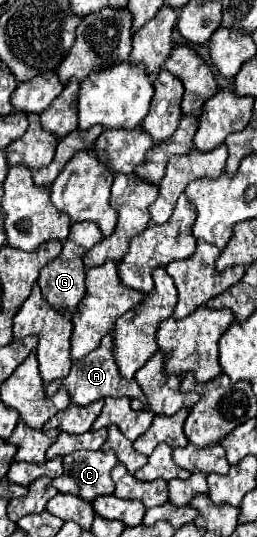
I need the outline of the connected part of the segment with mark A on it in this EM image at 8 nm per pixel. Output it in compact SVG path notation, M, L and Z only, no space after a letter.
M107 334L101 344L97 346L97 350L89 352L85 358L81 358L81 362L73 362L73 368L69 372L67 378L63 380L53 380L45 386L47 394L55 394L57 390L65 388L71 396L71 402L79 404L79 406L87 406L99 398L107 398L107 396L127 396L127 398L137 398L141 402L145 402L145 394L139 388L137 380L125 380L121 378L119 370L117 370L117 362L113 362L113 334Z

